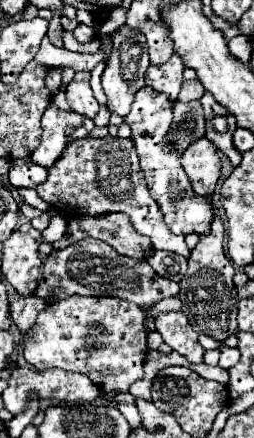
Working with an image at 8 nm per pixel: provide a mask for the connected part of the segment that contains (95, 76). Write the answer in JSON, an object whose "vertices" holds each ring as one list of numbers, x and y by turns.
{"vertices":[[100,62,100,64,92,70,92,90,94,90,96,100,98,100,102,106,106,106,106,96,104,96,104,92,102,92,102,86,100,86,100,76,102,76,102,72,104,72,104,62]]}

